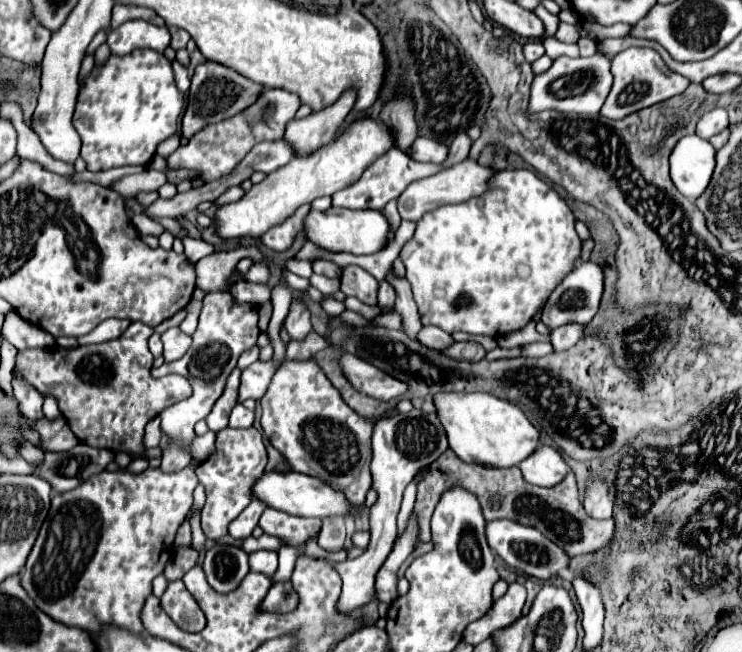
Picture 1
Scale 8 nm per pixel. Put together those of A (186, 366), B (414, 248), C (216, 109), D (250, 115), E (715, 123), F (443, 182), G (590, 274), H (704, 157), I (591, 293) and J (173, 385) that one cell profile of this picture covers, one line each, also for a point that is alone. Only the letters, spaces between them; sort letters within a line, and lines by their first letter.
A
B
C
D
E
F
G I
H
J

